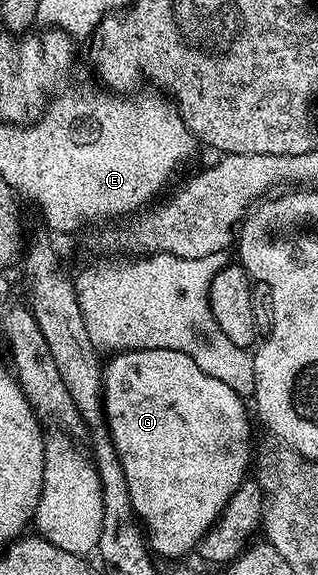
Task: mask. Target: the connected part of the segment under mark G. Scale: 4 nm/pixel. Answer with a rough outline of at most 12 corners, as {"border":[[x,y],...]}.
{"border":[[124,350],[107,427],[150,547],[198,547],[252,469],[248,403]]}

